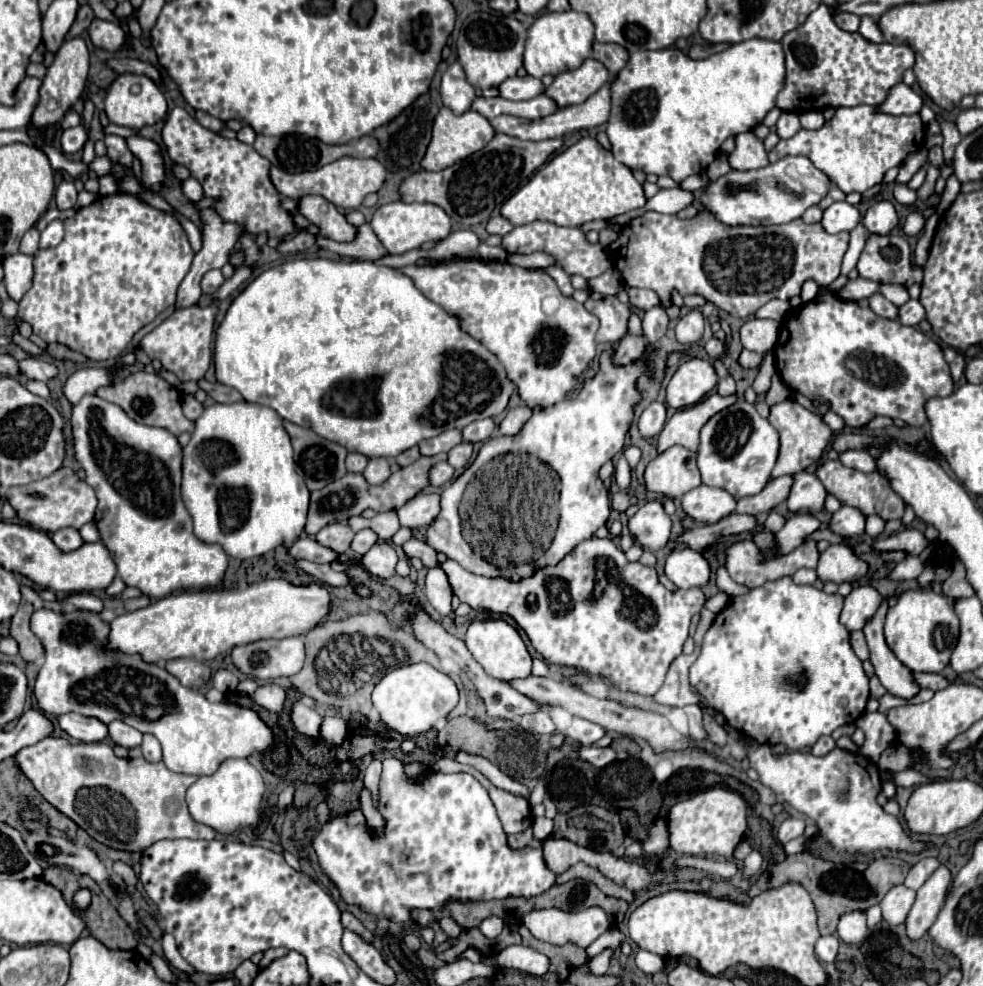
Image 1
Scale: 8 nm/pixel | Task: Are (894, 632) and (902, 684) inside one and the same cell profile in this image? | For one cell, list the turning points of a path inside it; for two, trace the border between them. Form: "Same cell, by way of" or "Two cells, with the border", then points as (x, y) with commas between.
Two cells, with the border (889, 608), (883, 628), (886, 643), (892, 650), (892, 653), (914, 673)

